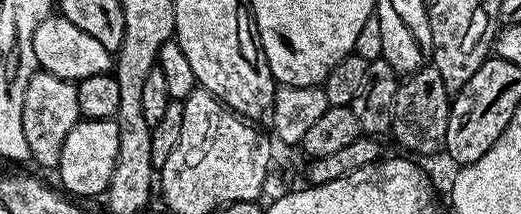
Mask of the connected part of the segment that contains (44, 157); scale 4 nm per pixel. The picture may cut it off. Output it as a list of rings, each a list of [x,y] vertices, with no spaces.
[[[36,70],[29,78],[29,86],[25,86],[25,102],[21,114],[21,126],[25,142],[29,142],[30,159],[36,160],[43,168],[58,169],[61,146],[65,144],[71,127],[79,123],[80,119],[75,84],[48,72]]]

